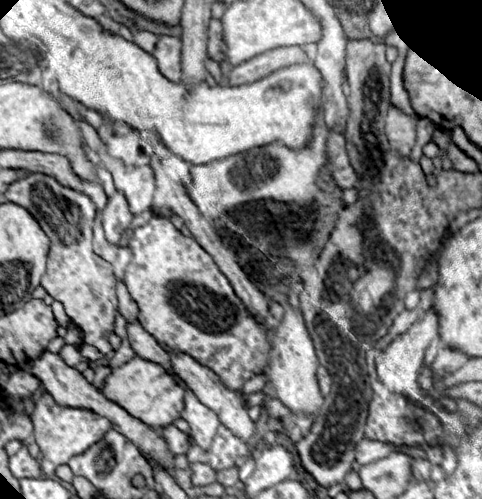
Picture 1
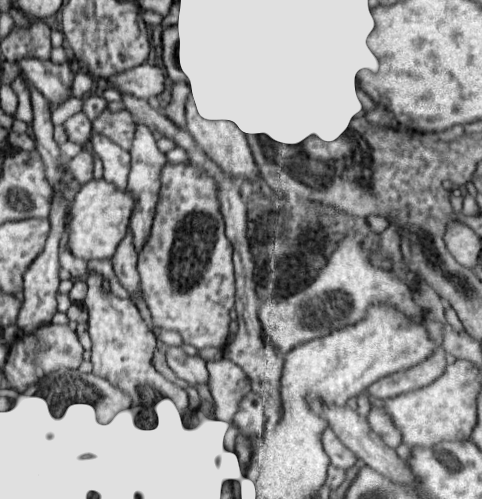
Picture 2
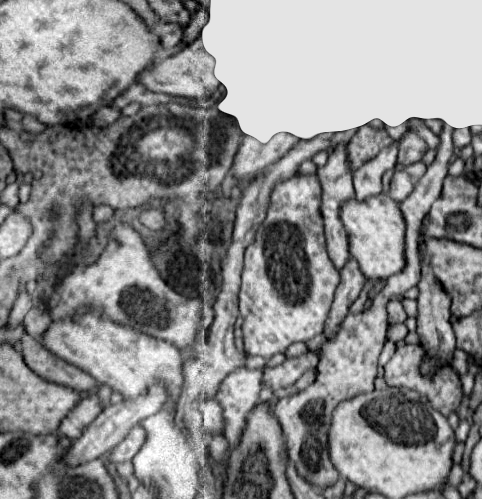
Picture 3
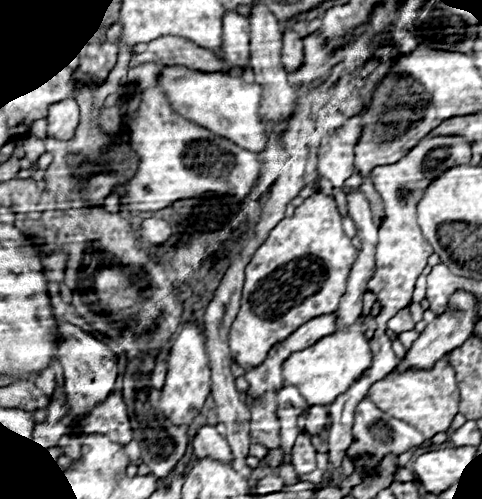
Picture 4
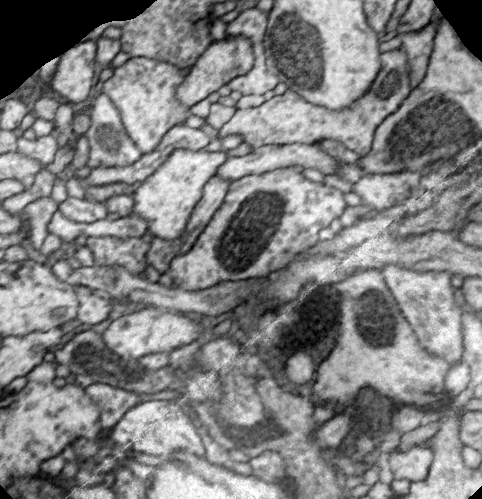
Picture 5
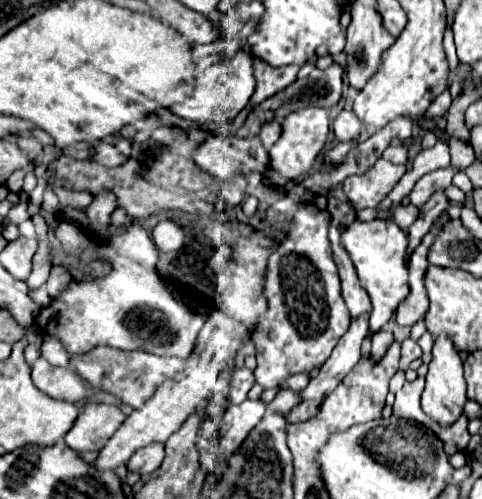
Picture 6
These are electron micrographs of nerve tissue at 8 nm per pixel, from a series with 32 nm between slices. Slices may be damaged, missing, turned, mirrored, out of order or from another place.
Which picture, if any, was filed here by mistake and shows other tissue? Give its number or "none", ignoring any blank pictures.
none

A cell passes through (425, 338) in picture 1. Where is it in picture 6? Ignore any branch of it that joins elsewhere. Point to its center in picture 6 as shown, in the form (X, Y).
(226, 86)

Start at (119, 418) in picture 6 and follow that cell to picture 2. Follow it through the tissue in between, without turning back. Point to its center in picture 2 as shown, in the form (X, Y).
(377, 422)

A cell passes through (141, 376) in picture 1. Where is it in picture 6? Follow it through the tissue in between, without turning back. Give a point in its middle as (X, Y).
(379, 251)

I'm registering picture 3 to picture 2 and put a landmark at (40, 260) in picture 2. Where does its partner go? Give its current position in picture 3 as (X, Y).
(436, 281)

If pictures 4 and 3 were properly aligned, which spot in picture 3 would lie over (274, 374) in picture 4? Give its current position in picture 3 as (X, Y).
(336, 191)

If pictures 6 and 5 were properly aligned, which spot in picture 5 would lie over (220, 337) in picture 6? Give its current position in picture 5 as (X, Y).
(338, 262)

